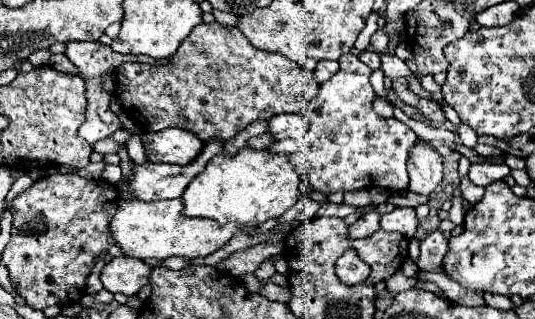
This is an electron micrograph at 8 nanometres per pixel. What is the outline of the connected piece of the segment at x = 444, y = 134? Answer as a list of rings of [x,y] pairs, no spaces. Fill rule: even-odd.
[[[394,108],[394,117],[408,125],[419,139],[426,141],[441,140],[448,143],[454,142],[454,133],[443,128],[434,127],[424,121],[407,116],[400,108]]]

